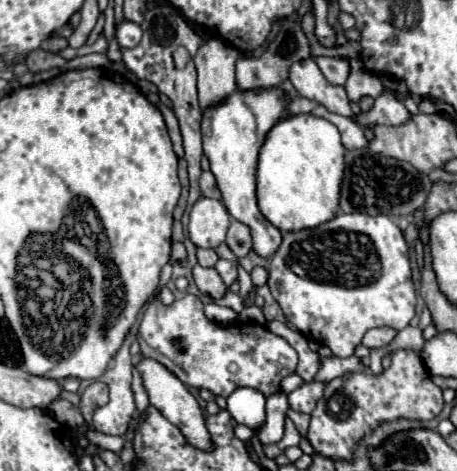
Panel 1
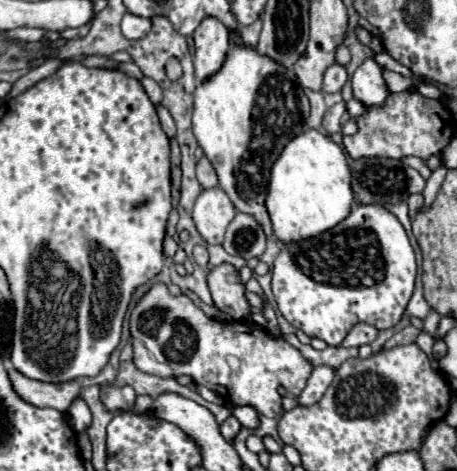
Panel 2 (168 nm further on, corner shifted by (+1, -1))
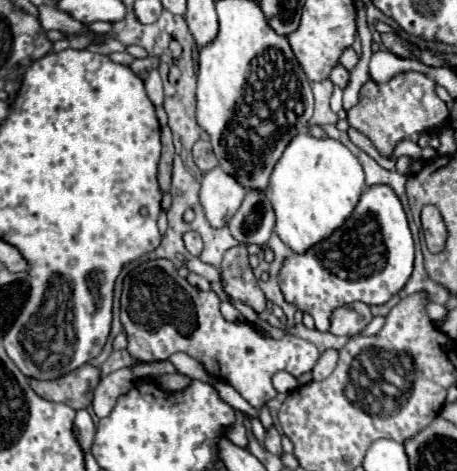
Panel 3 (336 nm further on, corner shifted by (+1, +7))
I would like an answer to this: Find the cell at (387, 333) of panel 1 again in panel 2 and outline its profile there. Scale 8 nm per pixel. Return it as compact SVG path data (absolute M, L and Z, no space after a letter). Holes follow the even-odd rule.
M356 324L348 334L346 340L342 340L342 346L362 346L362 344L372 344L376 340L378 330L370 324Z

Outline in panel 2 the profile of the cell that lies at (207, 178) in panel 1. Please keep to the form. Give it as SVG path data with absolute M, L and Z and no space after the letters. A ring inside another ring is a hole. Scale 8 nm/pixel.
M202 156L198 160L198 164L196 164L196 176L198 176L198 182L202 184L202 188L214 188L214 186L218 186L216 172L214 172L214 168L208 162L206 156Z

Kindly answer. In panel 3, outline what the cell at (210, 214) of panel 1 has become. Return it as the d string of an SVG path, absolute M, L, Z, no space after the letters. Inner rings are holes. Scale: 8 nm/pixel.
M214 168L204 174L200 186L200 204L212 228L222 228L228 224L230 216L240 208L246 190L222 168Z

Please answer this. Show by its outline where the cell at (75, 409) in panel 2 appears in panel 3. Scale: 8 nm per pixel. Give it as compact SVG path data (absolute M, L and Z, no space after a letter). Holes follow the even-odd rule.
M78 410L76 420L74 420L74 434L84 450L90 450L92 440L94 440L94 432L96 432L94 422L92 422L92 416L88 414L88 410Z

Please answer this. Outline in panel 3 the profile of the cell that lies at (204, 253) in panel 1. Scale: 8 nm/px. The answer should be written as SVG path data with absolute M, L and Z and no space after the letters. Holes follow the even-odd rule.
M186 232L184 234L184 244L186 244L186 248L188 248L188 252L192 256L200 256L200 252L204 248L204 242L202 242L202 238L196 232Z

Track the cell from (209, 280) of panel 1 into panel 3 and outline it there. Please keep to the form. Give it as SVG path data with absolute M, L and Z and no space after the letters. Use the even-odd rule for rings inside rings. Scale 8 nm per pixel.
M234 246L224 254L220 276L228 298L244 302L246 306L254 308L260 314L266 310L266 298L248 264L246 246Z

